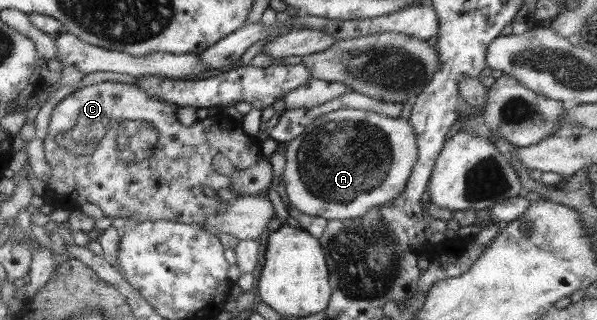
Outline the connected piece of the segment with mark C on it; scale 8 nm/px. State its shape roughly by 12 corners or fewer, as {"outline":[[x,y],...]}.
{"outline":[[102,81],[54,106],[55,208],[190,225],[223,214],[211,166],[260,142],[221,112]]}

